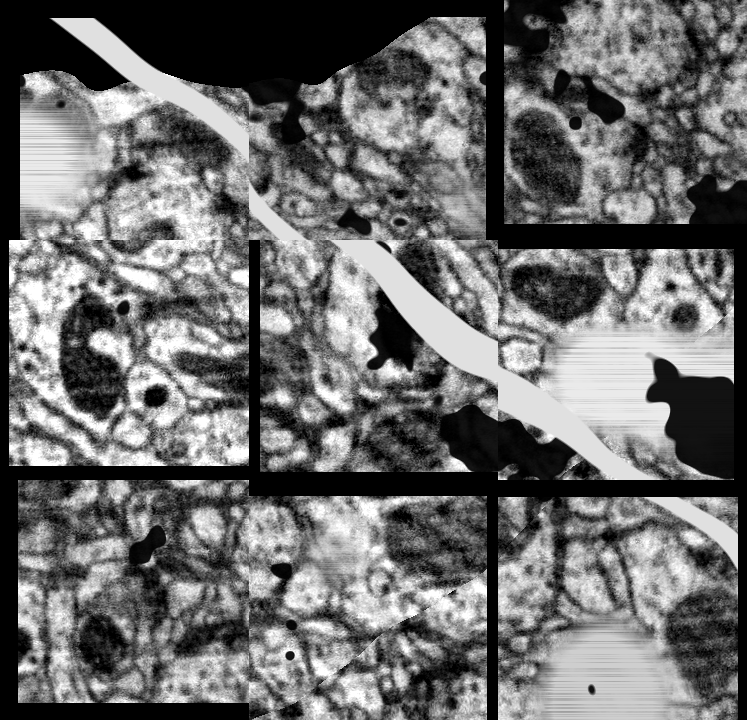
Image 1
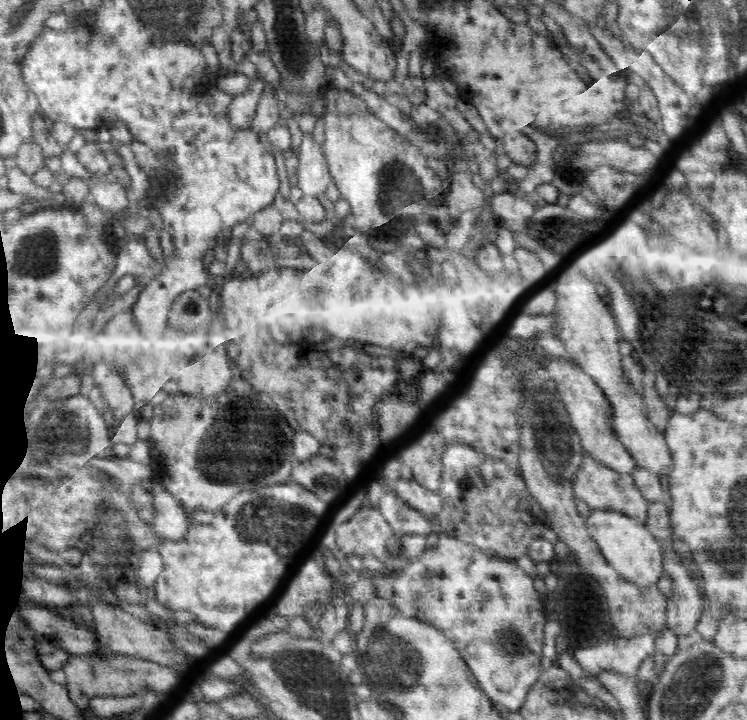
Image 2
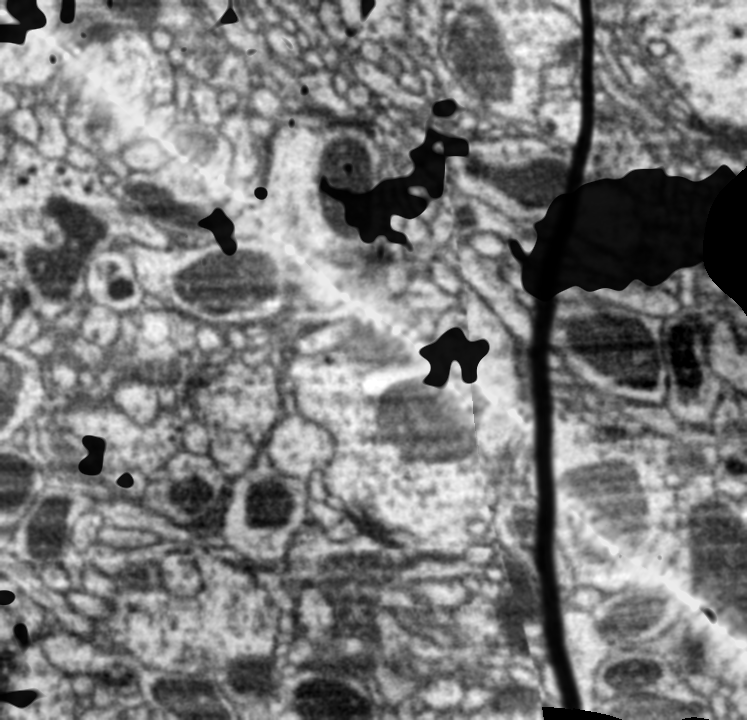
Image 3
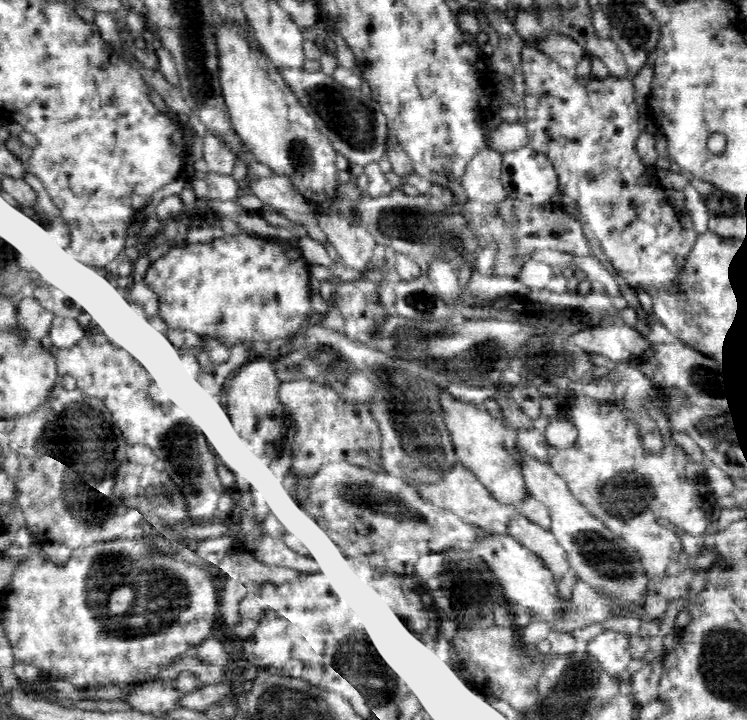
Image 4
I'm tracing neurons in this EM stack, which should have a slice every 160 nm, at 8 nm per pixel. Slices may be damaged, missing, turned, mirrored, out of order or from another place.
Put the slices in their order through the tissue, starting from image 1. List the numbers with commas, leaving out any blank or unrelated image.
1, 3, 2, 4

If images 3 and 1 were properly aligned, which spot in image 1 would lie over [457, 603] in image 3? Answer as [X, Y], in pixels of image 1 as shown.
[510, 687]

